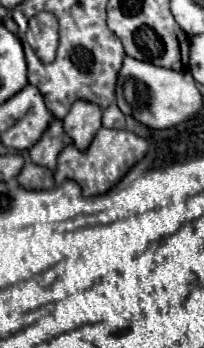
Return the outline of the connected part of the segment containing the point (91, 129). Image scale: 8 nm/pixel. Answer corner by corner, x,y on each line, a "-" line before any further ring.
78,100
76,104
72,104
62,124
64,124
64,132
72,138
74,146
80,152
84,152
102,126
102,110
96,108
96,104

